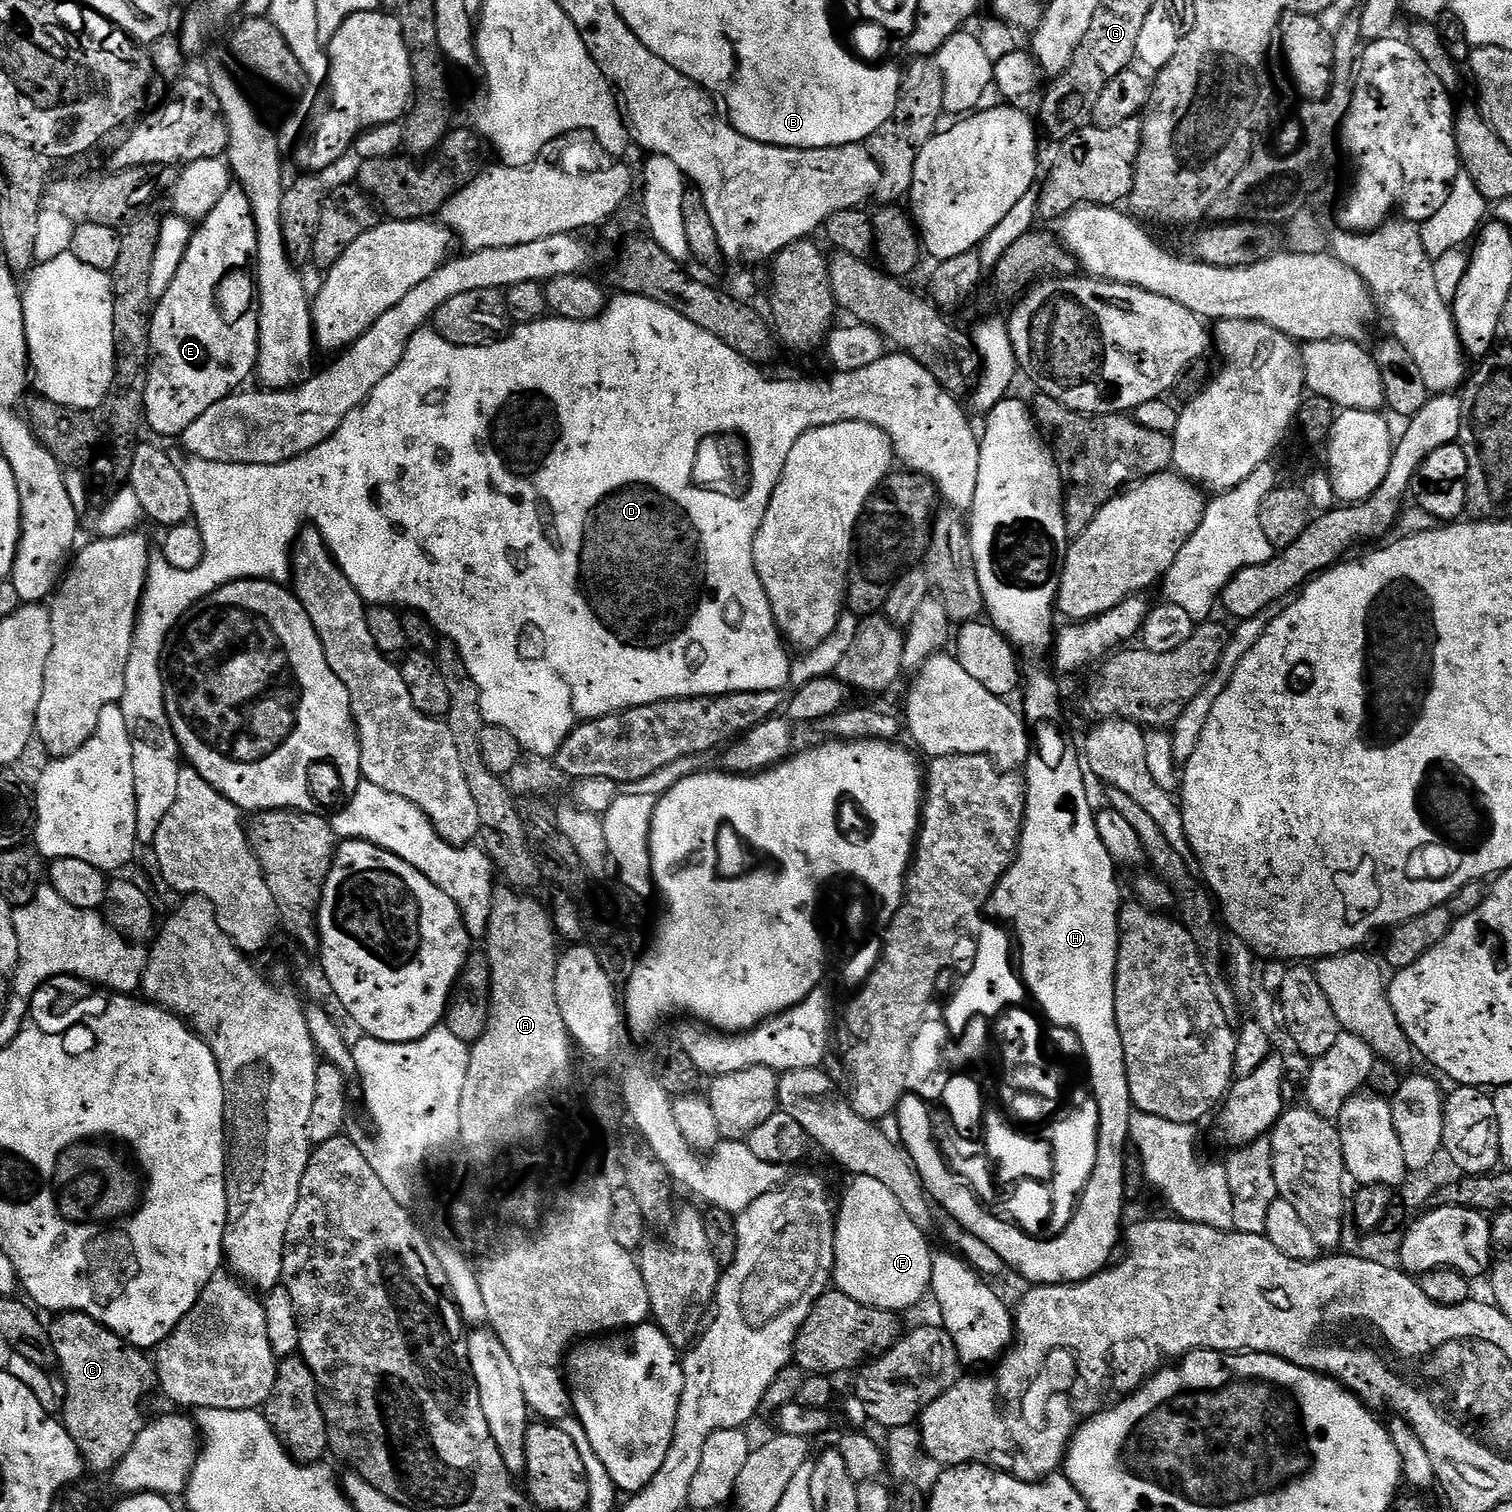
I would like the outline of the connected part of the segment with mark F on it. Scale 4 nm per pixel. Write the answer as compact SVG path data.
M852 1176L844 1197L838 1200L836 1212L836 1266L834 1269L835 1291L854 1298L854 1302L862 1302L871 1308L881 1308L887 1312L904 1314L923 1296L929 1295L932 1286L933 1249L928 1249L925 1229L914 1226L910 1222L910 1214L902 1210L898 1198L882 1182L865 1176Z

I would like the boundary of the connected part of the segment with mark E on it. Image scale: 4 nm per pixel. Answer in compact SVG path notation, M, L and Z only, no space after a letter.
M238 186L230 187L218 206L210 210L204 220L199 221L197 230L188 241L188 249L182 258L182 266L174 274L174 282L164 295L155 301L150 326L152 358L148 368L148 381L144 394L143 419L160 436L183 437L184 432L214 402L231 396L240 384L256 370L258 354L258 318L260 305L256 291L256 251L258 234L252 217L252 207L246 194Z

